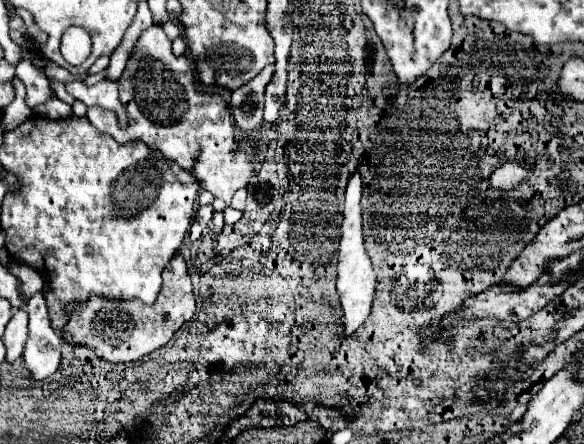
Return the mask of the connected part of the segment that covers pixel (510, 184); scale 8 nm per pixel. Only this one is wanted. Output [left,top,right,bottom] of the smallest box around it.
[490,161,530,191]

